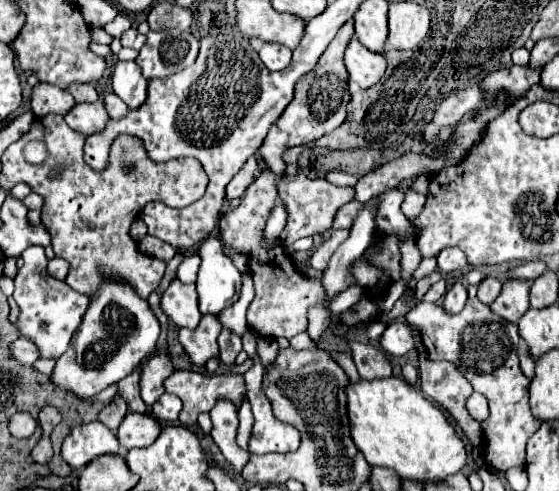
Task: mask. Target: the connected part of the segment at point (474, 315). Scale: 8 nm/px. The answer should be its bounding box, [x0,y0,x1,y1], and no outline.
[406,299,542,473]

